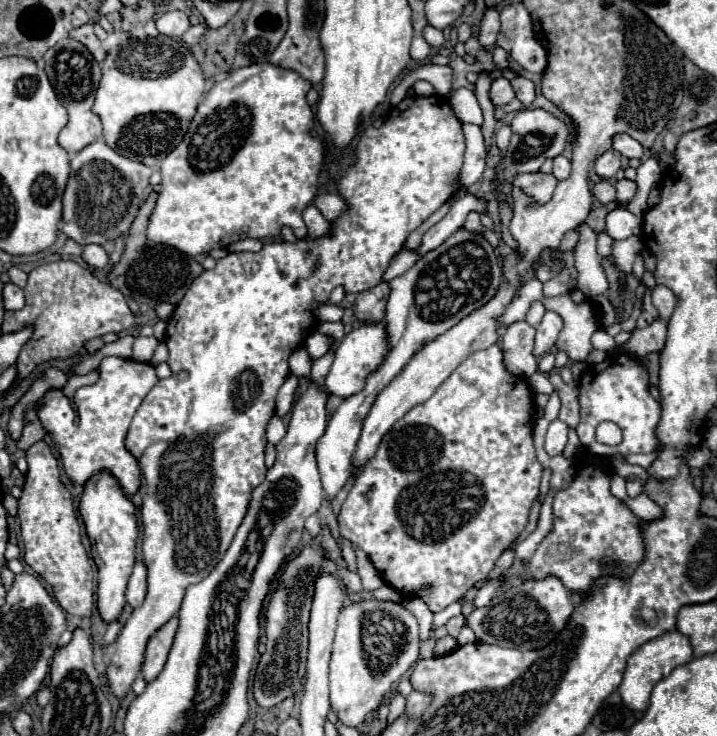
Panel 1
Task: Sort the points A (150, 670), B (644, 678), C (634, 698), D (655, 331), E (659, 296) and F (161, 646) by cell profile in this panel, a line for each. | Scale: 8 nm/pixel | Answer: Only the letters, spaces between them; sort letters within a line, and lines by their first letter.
A F
B C
D
E

